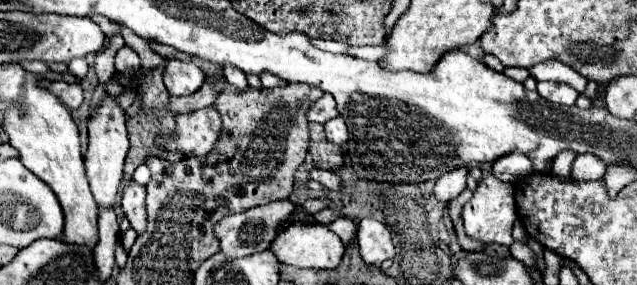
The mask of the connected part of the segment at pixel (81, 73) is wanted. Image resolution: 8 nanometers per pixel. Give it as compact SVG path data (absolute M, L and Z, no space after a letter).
M72 59L70 63L66 63L66 67L68 67L68 71L70 71L74 77L78 77L78 79L84 79L86 73L88 73L88 63L86 63L86 59Z

